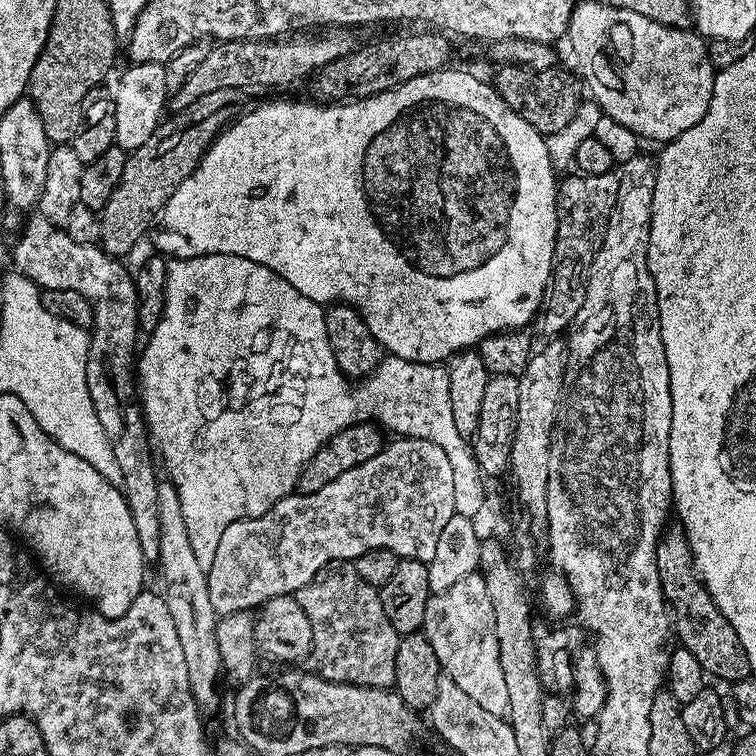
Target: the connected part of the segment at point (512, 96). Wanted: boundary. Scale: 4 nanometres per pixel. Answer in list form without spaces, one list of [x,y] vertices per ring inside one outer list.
[[[518,64],[500,66],[497,69],[496,80],[494,79],[496,93],[518,115],[526,118],[526,122],[530,122],[534,130],[538,130],[541,134],[556,132],[562,130],[574,118],[582,99],[582,84],[575,71],[563,72],[559,66],[537,70]]]

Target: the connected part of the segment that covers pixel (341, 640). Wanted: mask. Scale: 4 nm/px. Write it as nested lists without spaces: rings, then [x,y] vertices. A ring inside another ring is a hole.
[[[332,560],[322,566],[312,581],[300,588],[298,599],[312,627],[311,671],[323,680],[339,684],[393,687],[395,659],[402,636],[390,626],[378,589],[370,586],[370,582],[362,582],[353,561]]]

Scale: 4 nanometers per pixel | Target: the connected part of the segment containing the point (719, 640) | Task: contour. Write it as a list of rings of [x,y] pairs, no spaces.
[[[680,526],[669,527],[660,537],[660,546],[656,551],[656,561],[660,571],[660,581],[665,601],[670,602],[670,616],[674,621],[674,636],[679,647],[690,650],[698,658],[698,666],[708,676],[717,675],[726,682],[737,682],[749,679],[753,668],[750,658],[746,658],[746,646],[734,634],[734,626],[718,610],[714,598],[706,590],[692,563],[692,547],[684,537]]]

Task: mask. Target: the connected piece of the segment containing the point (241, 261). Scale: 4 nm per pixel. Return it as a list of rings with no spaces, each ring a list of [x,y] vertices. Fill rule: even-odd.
[[[195,256],[195,257],[194,257],[194,258],[190,258],[190,259],[189,259],[189,260],[177,260],[177,259],[173,259],[173,260],[172,260],[172,261],[171,261],[171,263],[169,263],[169,265],[168,265],[168,273],[167,273],[167,274],[166,274],[166,306],[165,306],[165,307],[164,307],[164,313],[163,313],[163,314],[162,314],[162,318],[161,318],[161,319],[160,319],[160,321],[159,321],[159,322],[158,322],[158,326],[157,326],[157,327],[156,327],[156,329],[155,329],[155,330],[153,330],[153,331],[152,331],[152,333],[151,333],[151,334],[150,334],[150,335],[149,335],[149,336],[148,336],[148,337],[147,337],[147,340],[148,340],[148,345],[146,345],[146,346],[145,346],[145,348],[144,348],[144,345],[143,345],[143,348],[142,348],[142,351],[141,351],[141,352],[140,352],[140,353],[139,353],[139,356],[138,356],[138,364],[139,364],[139,367],[140,367],[140,364],[141,364],[141,366],[142,366],[142,367],[144,367],[144,380],[143,380],[143,376],[142,376],[142,415],[143,415],[143,417],[144,417],[144,419],[145,419],[145,421],[148,421],[148,422],[150,422],[150,425],[149,425],[149,426],[148,426],[148,427],[147,427],[147,429],[148,429],[148,435],[149,435],[149,437],[150,437],[150,440],[151,440],[151,443],[152,443],[152,444],[153,444],[153,445],[155,445],[155,446],[154,446],[154,448],[155,448],[155,451],[156,451],[156,452],[157,452],[157,453],[158,453],[158,456],[159,456],[159,459],[160,459],[160,460],[161,460],[161,461],[162,461],[162,464],[163,464],[163,460],[162,460],[162,459],[164,459],[164,464],[165,464],[165,466],[166,466],[166,467],[168,467],[168,472],[169,472],[169,474],[170,474],[170,475],[172,475],[172,476],[169,476],[169,477],[170,477],[170,483],[171,483],[171,484],[172,484],[172,485],[174,485],[174,486],[175,486],[175,487],[176,487],[176,489],[177,489],[177,490],[178,490],[178,498],[179,498],[179,499],[180,499],[180,502],[181,502],[181,506],[182,506],[182,518],[184,518],[184,519],[185,519],[185,522],[186,522],[186,534],[188,534],[188,535],[189,535],[189,536],[190,536],[190,547],[191,547],[191,549],[193,549],[193,550],[194,550],[194,555],[195,555],[195,557],[197,557],[197,558],[198,558],[198,566],[202,566],[202,567],[203,567],[203,568],[205,568],[205,569],[206,569],[206,570],[207,570],[207,569],[208,569],[208,567],[209,567],[209,566],[210,566],[210,562],[214,562],[214,554],[215,554],[215,553],[216,553],[216,552],[217,552],[217,550],[218,550],[218,542],[219,542],[219,541],[220,541],[220,540],[221,540],[221,538],[222,538],[222,534],[223,534],[223,532],[225,532],[225,531],[226,531],[226,526],[230,526],[230,522],[234,522],[234,521],[235,521],[235,520],[244,520],[244,519],[246,519],[246,517],[247,517],[247,516],[261,516],[261,515],[262,515],[262,514],[266,514],[266,510],[270,510],[270,506],[274,506],[274,505],[275,505],[275,504],[277,504],[277,502],[278,502],[278,501],[280,501],[280,499],[282,499],[282,497],[283,497],[283,496],[291,496],[291,495],[293,495],[293,492],[294,492],[294,489],[295,489],[295,486],[296,486],[296,483],[297,483],[297,482],[298,482],[298,478],[299,478],[299,477],[300,477],[300,475],[301,475],[301,474],[302,474],[302,470],[303,470],[303,469],[304,469],[304,467],[305,467],[305,466],[306,466],[306,462],[310,462],[310,458],[314,458],[314,454],[315,454],[315,453],[316,453],[316,452],[317,452],[317,451],[318,451],[318,449],[320,449],[320,447],[322,447],[322,446],[323,446],[323,445],[324,445],[324,443],[325,443],[325,442],[327,442],[327,440],[328,440],[328,439],[329,439],[329,438],[330,438],[330,437],[332,437],[332,436],[333,436],[333,435],[334,435],[334,434],[338,434],[338,433],[339,433],[339,432],[340,432],[340,431],[342,431],[342,430],[343,430],[343,429],[344,429],[344,428],[345,428],[345,427],[346,427],[346,426],[350,426],[350,425],[351,425],[351,424],[366,424],[366,423],[369,423],[369,422],[372,422],[372,421],[376,421],[376,422],[379,422],[379,423],[380,423],[380,424],[381,424],[381,425],[383,425],[383,427],[384,427],[384,428],[385,428],[385,429],[387,429],[387,431],[388,431],[388,432],[389,432],[389,433],[391,433],[391,432],[390,432],[390,431],[392,431],[392,434],[395,434],[395,435],[396,435],[396,436],[397,436],[397,437],[400,437],[400,438],[411,438],[411,439],[413,439],[413,440],[420,440],[420,432],[428,432],[428,440],[429,440],[429,441],[430,441],[430,442],[434,442],[434,443],[435,443],[435,444],[437,444],[437,443],[438,443],[438,442],[439,442],[439,441],[440,441],[440,440],[444,440],[444,445],[443,445],[443,446],[442,446],[442,450],[447,450],[447,449],[448,449],[448,448],[452,448],[452,456],[460,456],[460,448],[461,448],[461,447],[462,447],[462,446],[463,446],[463,444],[465,444],[465,443],[466,443],[466,440],[452,440],[452,427],[453,427],[453,426],[454,426],[454,414],[450,414],[450,378],[449,378],[449,377],[448,377],[448,370],[447,370],[447,367],[444,367],[444,366],[437,366],[437,365],[436,365],[436,364],[419,364],[419,363],[418,363],[418,362],[414,362],[414,361],[413,361],[413,360],[403,360],[403,359],[402,359],[402,358],[398,358],[398,357],[397,357],[397,356],[394,356],[394,355],[391,355],[391,354],[388,354],[388,355],[385,355],[385,356],[384,356],[384,357],[383,357],[383,359],[381,359],[381,362],[380,362],[380,364],[379,364],[379,365],[377,365],[377,367],[376,367],[376,368],[375,368],[375,369],[373,369],[373,371],[372,371],[372,372],[370,372],[370,373],[368,373],[368,375],[367,375],[367,376],[365,376],[365,377],[363,377],[363,378],[360,378],[360,379],[357,379],[357,380],[356,380],[356,381],[355,381],[355,383],[353,383],[353,381],[352,381],[352,380],[351,380],[351,379],[349,379],[349,377],[347,377],[347,376],[345,376],[345,375],[344,375],[344,371],[343,371],[343,370],[341,370],[341,369],[340,369],[340,367],[339,367],[339,366],[338,366],[338,362],[337,362],[337,361],[336,361],[336,359],[335,359],[335,358],[334,358],[334,350],[333,350],[333,349],[332,349],[332,347],[331,347],[331,346],[330,346],[330,342],[329,342],[329,341],[328,341],[328,335],[327,335],[327,334],[326,334],[326,322],[325,322],[325,321],[324,321],[324,308],[323,308],[323,307],[321,307],[321,305],[318,305],[318,304],[315,304],[315,302],[314,302],[314,301],[312,301],[312,300],[311,300],[311,299],[310,299],[310,298],[306,298],[306,297],[305,297],[305,296],[303,296],[303,295],[302,295],[302,294],[298,294],[298,290],[294,290],[294,286],[290,286],[290,282],[286,282],[286,281],[285,281],[285,280],[284,280],[284,279],[282,279],[282,277],[280,277],[280,276],[279,276],[279,275],[278,275],[278,274],[274,274],[274,273],[273,273],[273,272],[272,272],[272,271],[270,271],[270,270],[269,270],[269,268],[267,268],[267,267],[266,267],[266,266],[262,266],[262,265],[261,265],[261,264],[259,264],[259,263],[258,263],[258,262],[250,262],[250,261],[249,261],[249,260],[247,260],[247,259],[246,259],[246,258],[237,258],[237,257],[236,257],[236,256]]]

